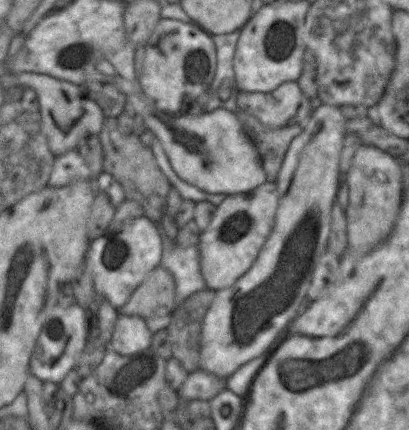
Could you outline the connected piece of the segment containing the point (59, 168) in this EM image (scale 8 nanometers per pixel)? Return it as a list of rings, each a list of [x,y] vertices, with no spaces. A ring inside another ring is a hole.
[[[74,149],[55,158],[48,186],[59,188],[77,181],[90,179],[91,173],[88,165],[79,152]]]

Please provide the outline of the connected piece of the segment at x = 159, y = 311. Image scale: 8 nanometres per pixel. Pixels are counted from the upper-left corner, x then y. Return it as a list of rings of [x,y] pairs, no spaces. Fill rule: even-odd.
[[[162,265],[153,269],[119,309],[121,314],[143,319],[161,318],[173,312],[176,297],[175,278]]]

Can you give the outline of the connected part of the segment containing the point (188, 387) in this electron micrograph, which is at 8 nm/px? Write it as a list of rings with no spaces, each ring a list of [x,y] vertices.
[[[203,370],[191,372],[177,391],[181,400],[200,399],[210,401],[226,389],[225,380]]]

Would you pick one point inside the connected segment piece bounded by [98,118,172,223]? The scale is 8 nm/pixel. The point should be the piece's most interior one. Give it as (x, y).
(134, 165)

